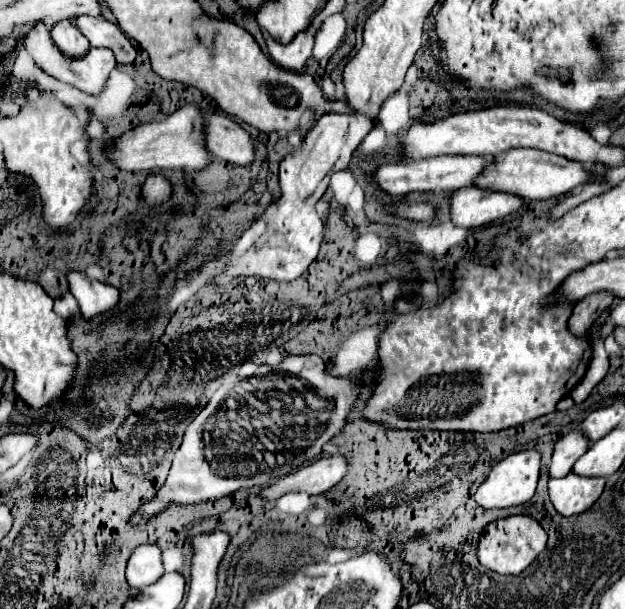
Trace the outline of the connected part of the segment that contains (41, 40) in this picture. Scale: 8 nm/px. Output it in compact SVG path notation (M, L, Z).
M36 21L36 25L24 35L22 39L22 45L26 47L26 51L32 55L34 63L48 75L52 75L54 79L58 81L64 81L64 83L70 83L72 87L88 93L88 95L98 95L110 75L110 71L114 69L116 65L116 59L114 59L114 53L110 49L98 49L98 47L90 47L86 55L82 57L68 57L66 53L60 53L60 49L56 47L56 43L52 41L50 37L50 31L46 29L46 23L44 21Z

